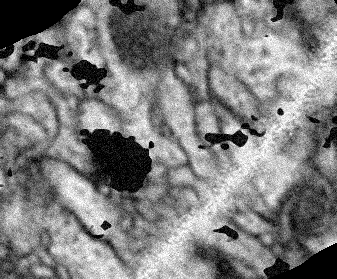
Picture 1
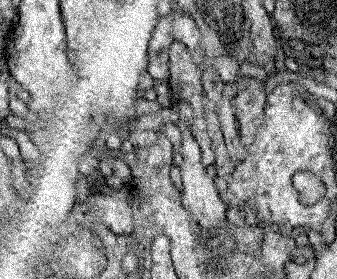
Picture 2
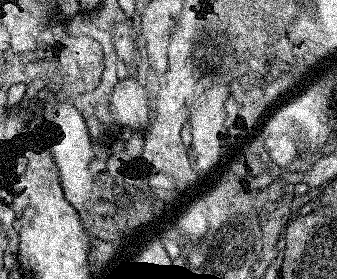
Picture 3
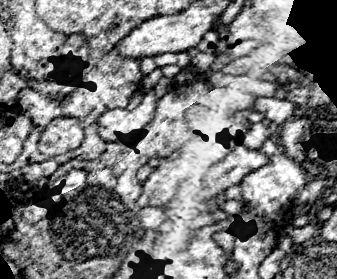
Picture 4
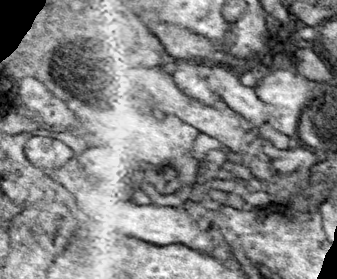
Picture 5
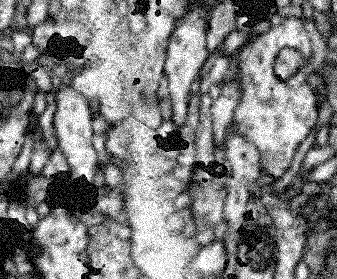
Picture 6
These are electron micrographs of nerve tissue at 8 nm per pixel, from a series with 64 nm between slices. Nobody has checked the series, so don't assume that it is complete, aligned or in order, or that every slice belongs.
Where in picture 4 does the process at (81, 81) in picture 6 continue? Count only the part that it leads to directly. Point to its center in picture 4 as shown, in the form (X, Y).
(119, 124)

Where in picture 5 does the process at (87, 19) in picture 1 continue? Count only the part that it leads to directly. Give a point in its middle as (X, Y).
(35, 94)

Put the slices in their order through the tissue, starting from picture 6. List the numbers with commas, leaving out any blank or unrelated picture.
6, 2, 3, 1, 5, 4

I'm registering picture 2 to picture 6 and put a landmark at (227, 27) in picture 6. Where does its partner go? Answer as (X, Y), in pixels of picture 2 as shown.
(248, 231)

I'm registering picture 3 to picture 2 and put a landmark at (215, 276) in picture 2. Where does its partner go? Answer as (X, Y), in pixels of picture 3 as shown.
(214, 29)

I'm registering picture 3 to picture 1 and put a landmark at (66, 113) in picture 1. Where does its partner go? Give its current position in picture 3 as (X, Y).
(111, 78)

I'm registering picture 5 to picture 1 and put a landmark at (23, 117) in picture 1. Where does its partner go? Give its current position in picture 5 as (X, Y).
(36, 205)

